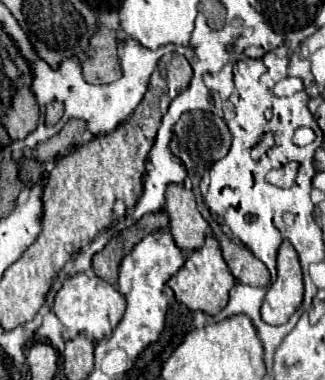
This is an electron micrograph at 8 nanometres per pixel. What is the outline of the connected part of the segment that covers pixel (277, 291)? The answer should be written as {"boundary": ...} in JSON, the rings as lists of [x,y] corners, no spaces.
{"boundary":[[[282,241],[278,249],[277,272],[276,281],[268,287],[260,309],[262,320],[275,326],[288,322],[302,305],[304,295],[298,255],[290,241]]]}

